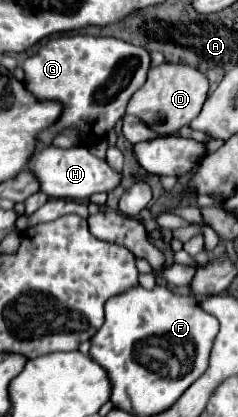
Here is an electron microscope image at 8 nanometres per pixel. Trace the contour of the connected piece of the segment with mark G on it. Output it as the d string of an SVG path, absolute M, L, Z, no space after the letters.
M76 34L76 36L60 36L60 38L48 40L48 44L44 44L34 56L30 56L22 62L22 68L24 68L24 84L36 98L60 100L64 104L64 114L60 116L56 126L52 126L52 130L44 130L40 134L40 140L44 144L50 144L54 134L58 134L60 130L78 128L84 136L82 144L90 146L106 136L106 132L116 124L116 120L124 116L124 110L126 110L132 94L140 86L144 86L146 72L150 68L150 56L144 48L132 46L118 38L96 38L96 36Z

